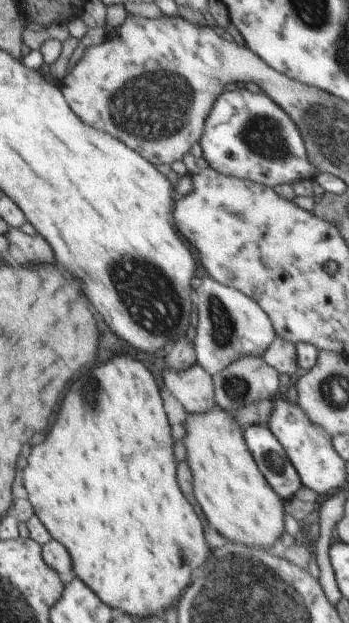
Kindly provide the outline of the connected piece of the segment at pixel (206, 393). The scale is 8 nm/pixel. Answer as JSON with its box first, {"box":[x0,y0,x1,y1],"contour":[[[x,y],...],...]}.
{"box":[162,364,216,414],"contour":[[[199,364],[181,371],[165,367],[162,376],[163,385],[172,393],[171,397],[181,402],[188,414],[203,413],[216,405],[212,375]]]}

